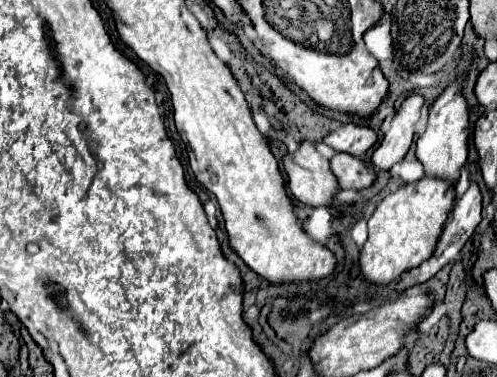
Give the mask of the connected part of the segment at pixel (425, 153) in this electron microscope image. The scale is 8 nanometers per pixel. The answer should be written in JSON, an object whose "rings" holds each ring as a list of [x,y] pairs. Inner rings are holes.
{"rings":[[[450,84],[444,94],[432,104],[426,132],[416,140],[416,158],[424,166],[424,174],[430,178],[442,178],[454,186],[460,180],[460,170],[468,156],[468,104],[460,94],[458,84]]]}

